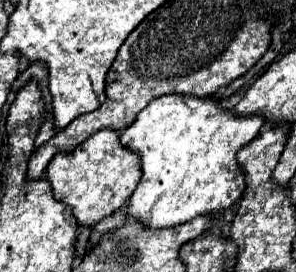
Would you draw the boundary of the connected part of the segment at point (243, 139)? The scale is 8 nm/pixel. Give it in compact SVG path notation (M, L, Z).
M164 95L150 101L120 137L120 141L132 151L138 151L142 159L142 179L132 193L128 217L142 219L150 229L166 229L186 223L198 215L218 215L218 211L232 207L232 203L236 203L244 193L246 185L236 153L260 133L264 121L266 119L262 115L236 115L232 109L220 107L220 99L214 97Z

